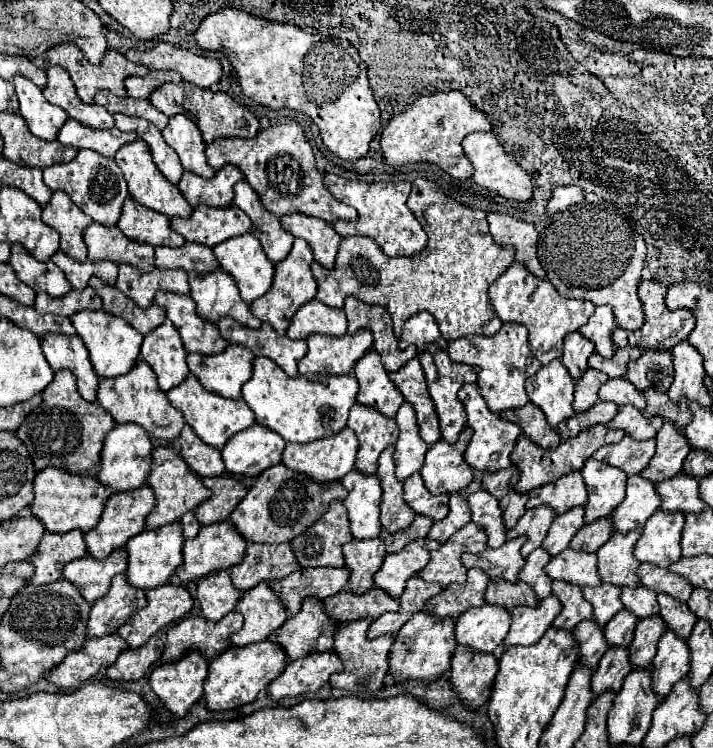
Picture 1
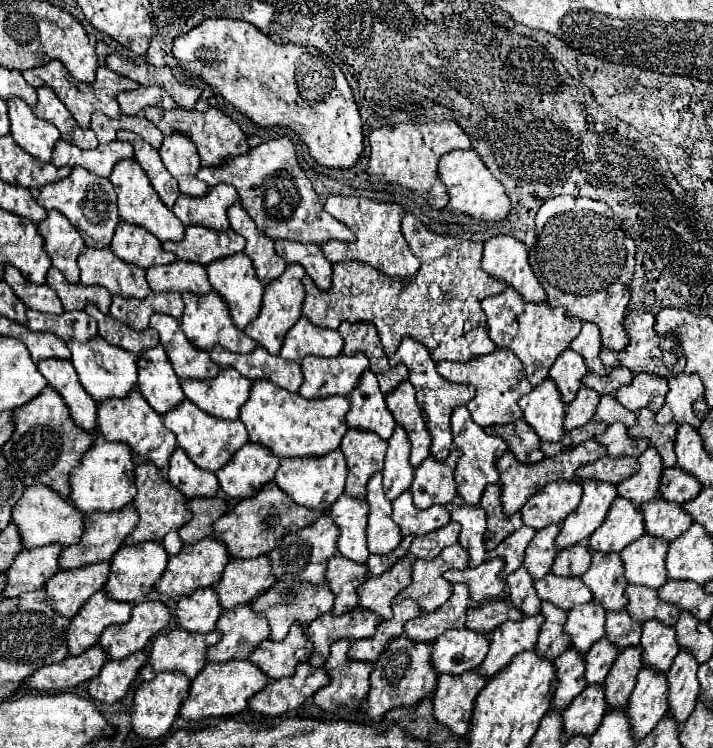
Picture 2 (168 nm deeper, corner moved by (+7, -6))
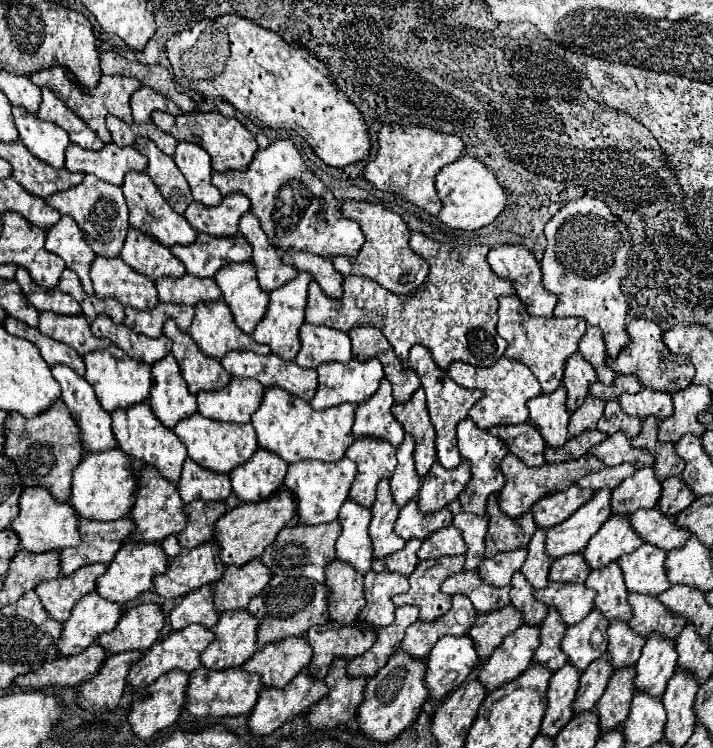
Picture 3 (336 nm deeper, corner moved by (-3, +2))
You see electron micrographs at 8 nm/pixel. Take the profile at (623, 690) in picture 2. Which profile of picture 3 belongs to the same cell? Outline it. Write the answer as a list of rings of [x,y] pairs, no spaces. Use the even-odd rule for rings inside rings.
[[[623,668],[617,670],[603,696],[599,698],[595,710],[599,714],[599,728],[601,732],[611,732],[615,728],[619,728],[625,718],[629,716],[629,706],[631,706],[631,698],[635,694],[633,688],[633,668]]]

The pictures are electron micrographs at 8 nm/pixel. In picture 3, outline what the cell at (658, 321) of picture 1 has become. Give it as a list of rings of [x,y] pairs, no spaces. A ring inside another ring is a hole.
[[[637,318],[627,326],[627,334],[629,334],[629,344],[627,348],[621,350],[619,358],[607,358],[605,364],[617,372],[617,374],[635,374],[639,378],[639,382],[649,388],[649,390],[659,390],[659,392],[667,392],[667,394],[675,394],[679,390],[685,390],[695,374],[695,368],[691,366],[691,362],[687,362],[687,358],[679,358],[677,354],[671,354],[667,350],[667,346],[661,340],[661,328],[645,318]]]

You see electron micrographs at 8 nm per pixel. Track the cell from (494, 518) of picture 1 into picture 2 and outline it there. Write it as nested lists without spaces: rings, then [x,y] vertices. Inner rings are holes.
[[[463,504],[451,512],[451,518],[461,524],[459,542],[469,552],[469,558],[471,558],[469,566],[479,566],[481,562],[485,562],[485,556],[487,556],[485,542],[483,542],[483,534],[487,530],[485,510],[481,510],[479,506]]]

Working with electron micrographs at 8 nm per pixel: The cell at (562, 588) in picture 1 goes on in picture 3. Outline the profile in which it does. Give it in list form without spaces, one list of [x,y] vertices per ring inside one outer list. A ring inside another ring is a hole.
[[[549,610],[547,618],[539,626],[541,644],[533,654],[533,662],[549,668],[551,672],[557,672],[567,662],[567,656],[561,652],[563,634],[565,626],[559,622],[559,614],[555,614],[555,610]]]

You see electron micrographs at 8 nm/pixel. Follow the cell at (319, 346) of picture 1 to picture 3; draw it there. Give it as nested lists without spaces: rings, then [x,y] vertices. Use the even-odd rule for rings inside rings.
[[[371,358],[371,362],[359,362],[359,360],[351,360],[347,364],[329,362],[327,366],[319,366],[317,374],[319,374],[319,388],[315,398],[309,402],[313,410],[325,410],[331,406],[339,406],[343,402],[359,406],[377,392],[379,382],[383,378],[383,366],[379,366],[379,360],[375,358]]]

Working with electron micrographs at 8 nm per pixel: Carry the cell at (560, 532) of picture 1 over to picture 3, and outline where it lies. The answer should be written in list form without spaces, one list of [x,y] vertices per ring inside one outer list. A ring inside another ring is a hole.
[[[537,528],[537,532],[533,534],[533,538],[529,542],[529,548],[527,548],[527,560],[519,570],[535,590],[541,590],[541,588],[545,588],[549,584],[547,574],[549,574],[551,560],[545,556],[543,532],[545,532],[543,528]]]

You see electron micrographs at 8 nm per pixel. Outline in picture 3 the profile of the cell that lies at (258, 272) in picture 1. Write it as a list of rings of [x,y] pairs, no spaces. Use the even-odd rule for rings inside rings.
[[[251,262],[227,266],[219,270],[219,274],[215,274],[215,282],[223,292],[227,306],[231,308],[235,324],[245,334],[253,334],[269,304],[269,294],[261,290],[257,282],[255,266]]]

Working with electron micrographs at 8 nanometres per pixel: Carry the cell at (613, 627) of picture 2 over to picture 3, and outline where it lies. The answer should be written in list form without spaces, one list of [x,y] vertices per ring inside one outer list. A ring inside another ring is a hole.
[[[613,622],[607,630],[607,654],[613,670],[635,666],[637,658],[641,656],[641,648],[645,638],[635,636],[635,632],[627,624]]]

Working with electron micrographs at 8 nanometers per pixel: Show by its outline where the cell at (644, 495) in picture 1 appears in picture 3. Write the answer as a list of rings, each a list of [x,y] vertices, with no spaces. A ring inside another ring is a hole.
[[[609,518],[589,540],[583,558],[591,570],[617,562],[621,556],[635,552],[643,542],[635,538],[635,530],[627,526],[627,518]]]

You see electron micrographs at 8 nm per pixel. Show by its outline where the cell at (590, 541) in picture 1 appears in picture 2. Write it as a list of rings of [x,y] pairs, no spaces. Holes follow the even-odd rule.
[[[575,544],[557,552],[551,572],[559,576],[581,576],[591,566],[591,550],[585,544]]]

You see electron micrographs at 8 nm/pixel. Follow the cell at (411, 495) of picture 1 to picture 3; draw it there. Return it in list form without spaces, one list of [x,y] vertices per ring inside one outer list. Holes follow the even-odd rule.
[[[411,500],[399,512],[399,518],[395,522],[395,534],[401,536],[403,540],[411,540],[411,538],[425,540],[429,534],[451,526],[451,522],[453,516],[447,508],[437,510],[435,514],[421,514],[417,502]]]

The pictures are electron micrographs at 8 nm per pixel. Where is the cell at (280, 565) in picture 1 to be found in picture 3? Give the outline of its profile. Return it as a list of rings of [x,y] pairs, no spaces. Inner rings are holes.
[[[251,560],[249,564],[235,568],[227,566],[219,582],[211,586],[213,604],[217,612],[225,610],[245,610],[249,600],[259,594],[271,580],[271,572],[259,560]]]

